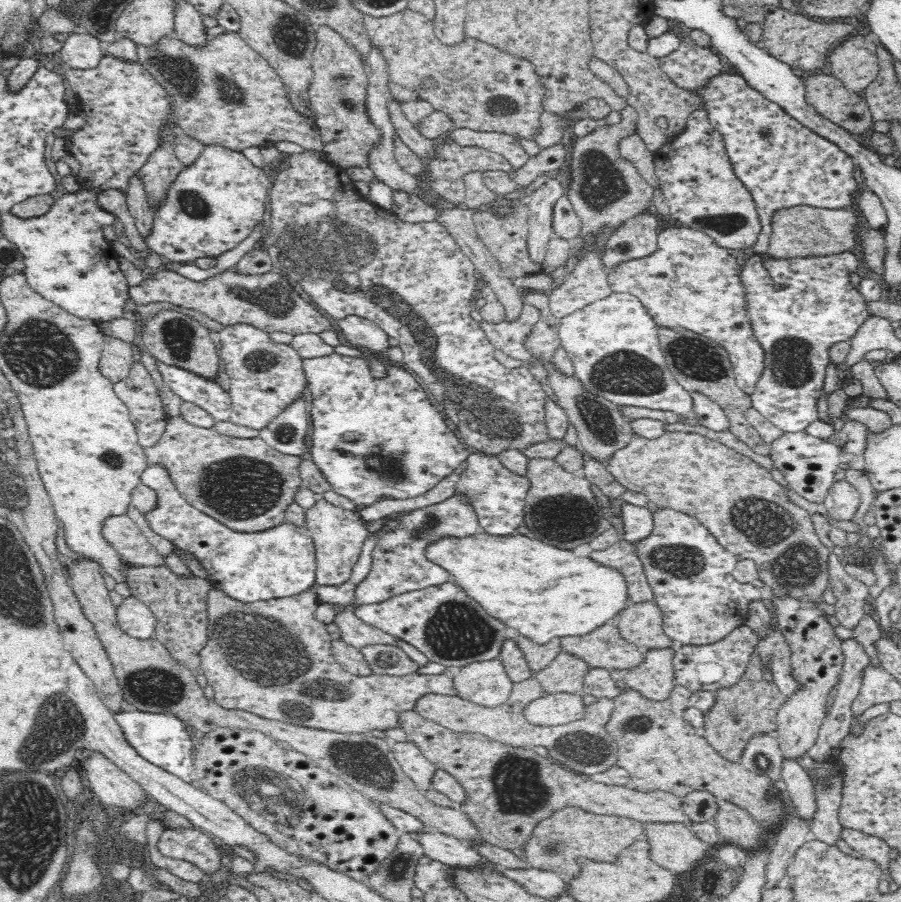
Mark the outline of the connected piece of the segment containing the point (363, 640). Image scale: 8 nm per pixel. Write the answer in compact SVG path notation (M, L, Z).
M342 605L338 612L334 612L332 622L340 629L341 639L354 648L361 649L374 644L397 646L396 639L391 634L360 620L352 607Z

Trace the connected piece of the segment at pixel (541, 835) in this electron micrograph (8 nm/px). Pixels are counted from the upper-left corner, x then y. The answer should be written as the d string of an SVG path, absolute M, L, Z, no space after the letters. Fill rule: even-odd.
M578 807L558 809L540 822L525 844L524 859L530 866L555 871L565 877L580 874L578 858L591 858L598 863L611 863L627 846L643 837L643 823L612 814L592 814Z

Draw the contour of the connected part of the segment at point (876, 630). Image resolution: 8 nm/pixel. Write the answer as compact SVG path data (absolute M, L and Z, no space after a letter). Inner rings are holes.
M868 600L864 605L864 618L856 625L856 628L848 629L842 625L838 625L832 626L832 631L834 631L834 634L839 639L846 640L846 638L853 638L857 640L871 657L871 664L879 666L880 661L878 661L878 657L876 657L876 647L872 644L874 644L876 640L880 640L884 634L873 613L874 606L872 606Z

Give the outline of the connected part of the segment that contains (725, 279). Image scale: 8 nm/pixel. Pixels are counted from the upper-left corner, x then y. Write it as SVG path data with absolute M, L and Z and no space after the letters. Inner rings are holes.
M670 222L666 227L661 227L659 236L657 237L657 250L654 251L653 254L650 254L645 258L638 258L623 262L622 264L615 266L612 270L608 270L608 280L614 293L630 293L636 298L639 298L642 305L644 305L644 308L646 308L648 311L648 315L654 319L654 322L656 322L659 327L669 329L686 329L715 340L718 344L720 344L720 346L723 346L728 351L737 386L740 387L741 390L744 391L748 396L752 396L757 382L760 380L765 367L765 352L761 343L757 341L756 335L753 333L752 321L750 320L750 317L747 313L747 300L745 297L746 289L741 279L743 264L746 263L746 260L748 260L749 256L750 251L744 249L734 250L718 246L716 241L704 231L694 230L688 226Z

